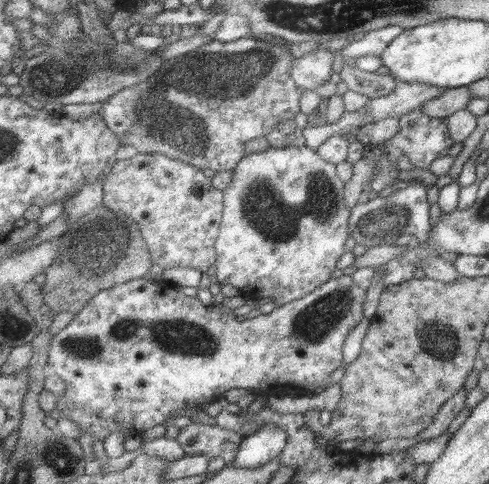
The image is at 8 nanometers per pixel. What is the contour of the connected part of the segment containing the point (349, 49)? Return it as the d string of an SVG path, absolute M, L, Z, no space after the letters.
M390 25L386 28L378 28L378 30L370 30L357 41L351 41L347 46L342 48L338 53L348 60L356 59L360 56L371 54L382 56L382 53L388 48L388 45L404 32L402 25Z

